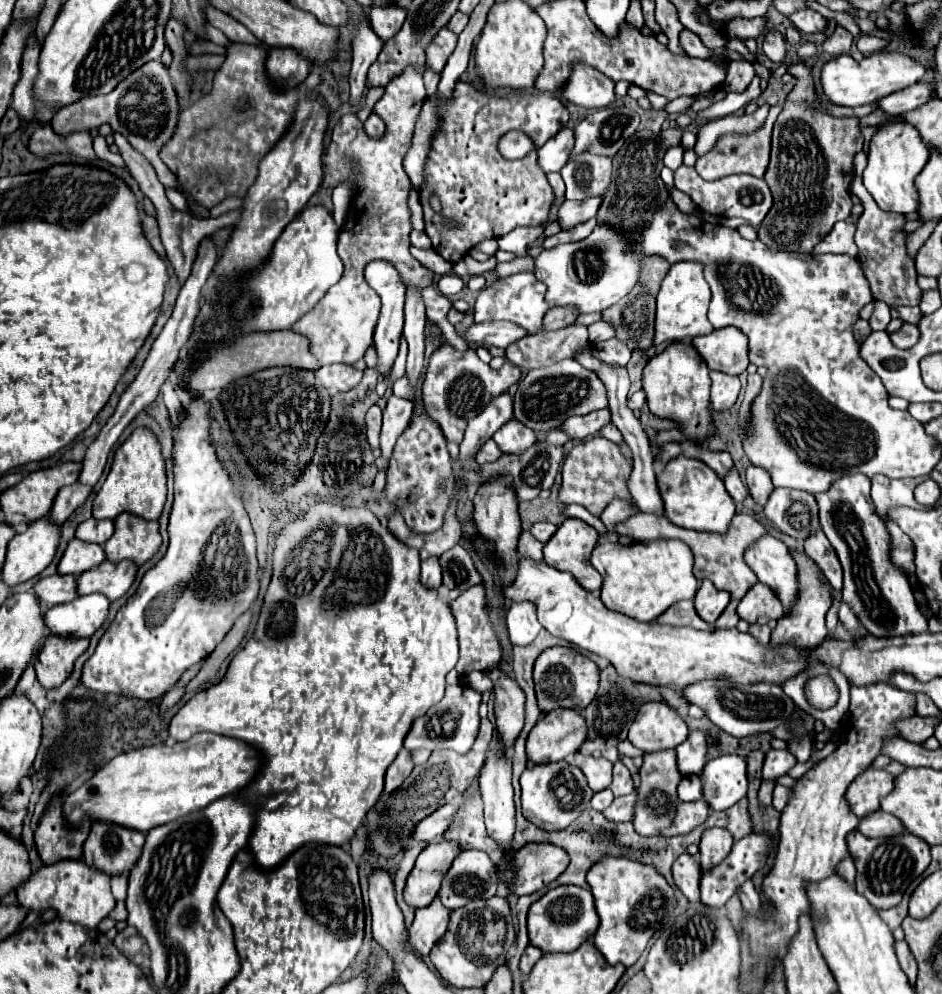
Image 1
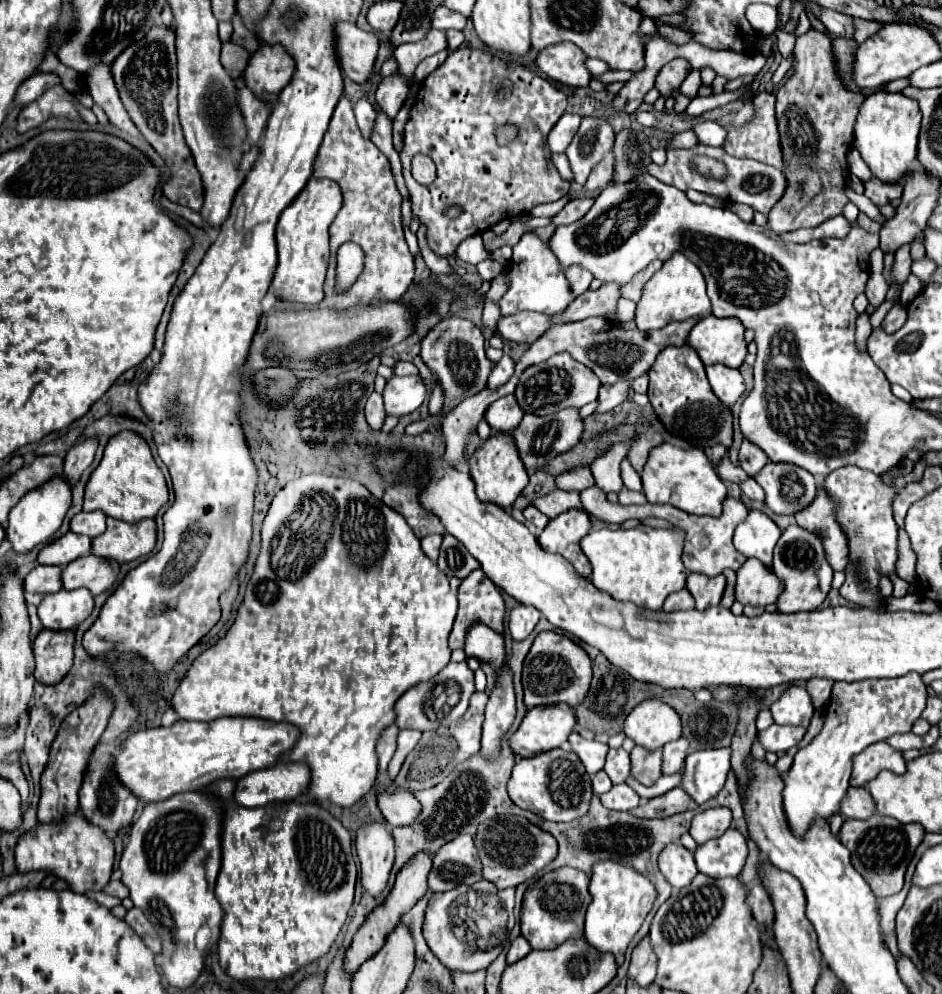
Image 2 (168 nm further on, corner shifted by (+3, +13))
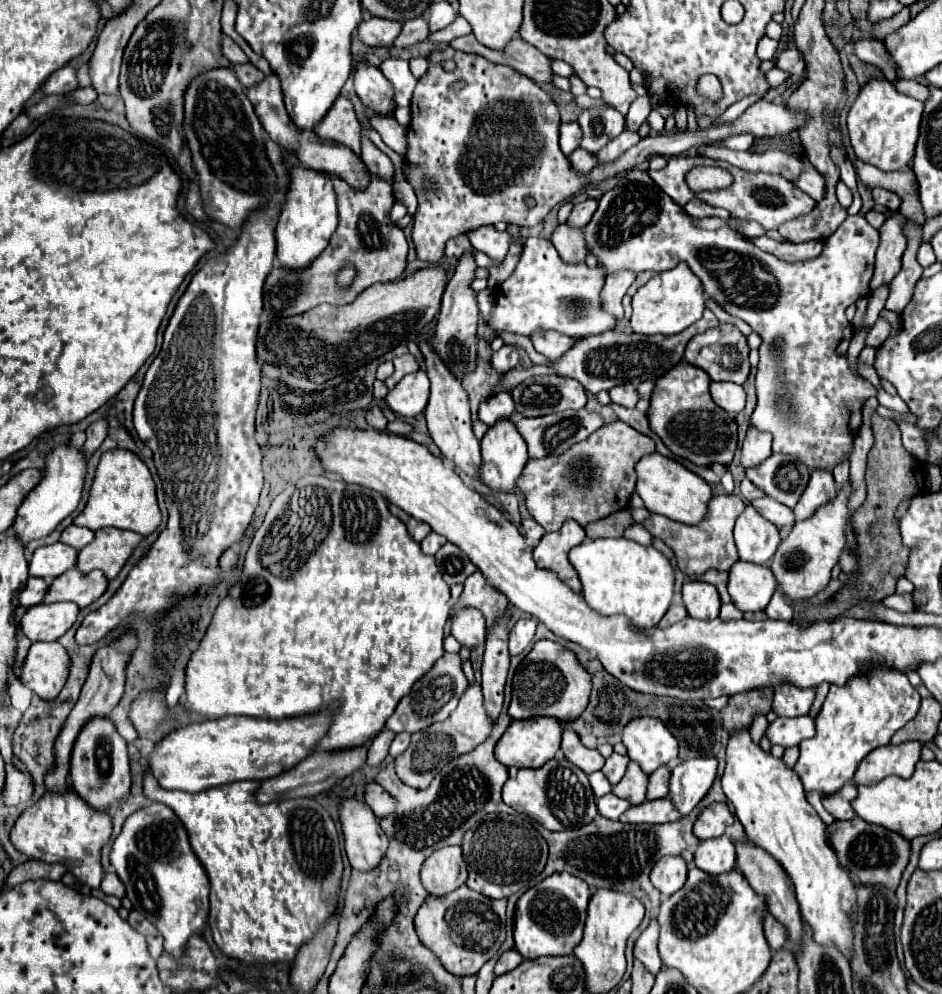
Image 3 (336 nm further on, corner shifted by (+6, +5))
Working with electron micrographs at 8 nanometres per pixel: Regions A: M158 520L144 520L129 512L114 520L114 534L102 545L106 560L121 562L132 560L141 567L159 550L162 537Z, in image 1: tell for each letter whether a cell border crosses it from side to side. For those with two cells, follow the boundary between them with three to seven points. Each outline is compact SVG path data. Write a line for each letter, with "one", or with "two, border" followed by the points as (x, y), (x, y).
A: one

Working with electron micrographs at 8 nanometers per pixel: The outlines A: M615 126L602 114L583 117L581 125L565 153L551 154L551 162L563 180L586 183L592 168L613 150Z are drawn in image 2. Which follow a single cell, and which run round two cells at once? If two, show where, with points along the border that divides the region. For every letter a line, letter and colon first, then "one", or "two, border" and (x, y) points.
A: two, border (564, 154), (567, 156), (573, 179)

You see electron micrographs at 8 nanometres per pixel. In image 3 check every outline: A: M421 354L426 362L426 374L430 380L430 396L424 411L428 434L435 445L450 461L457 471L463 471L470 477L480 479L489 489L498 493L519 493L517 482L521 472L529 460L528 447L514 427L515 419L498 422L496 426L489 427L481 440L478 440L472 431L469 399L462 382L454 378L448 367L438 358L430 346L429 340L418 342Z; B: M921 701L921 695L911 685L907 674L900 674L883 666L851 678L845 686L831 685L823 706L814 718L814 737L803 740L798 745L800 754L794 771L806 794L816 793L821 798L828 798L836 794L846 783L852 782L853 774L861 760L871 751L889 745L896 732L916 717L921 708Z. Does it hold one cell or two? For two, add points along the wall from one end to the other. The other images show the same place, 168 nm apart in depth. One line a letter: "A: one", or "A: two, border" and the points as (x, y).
A: two, border (480, 440), (480, 462), (477, 466), (478, 477)
B: one

